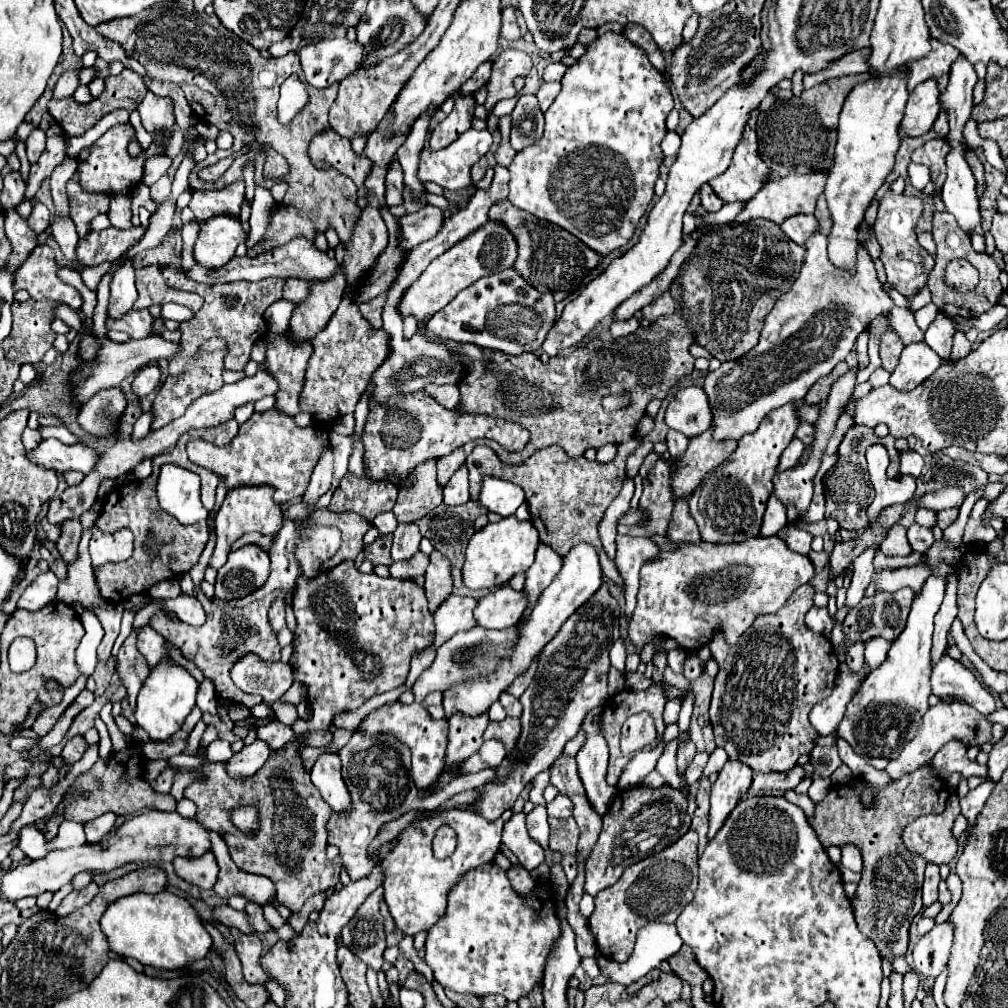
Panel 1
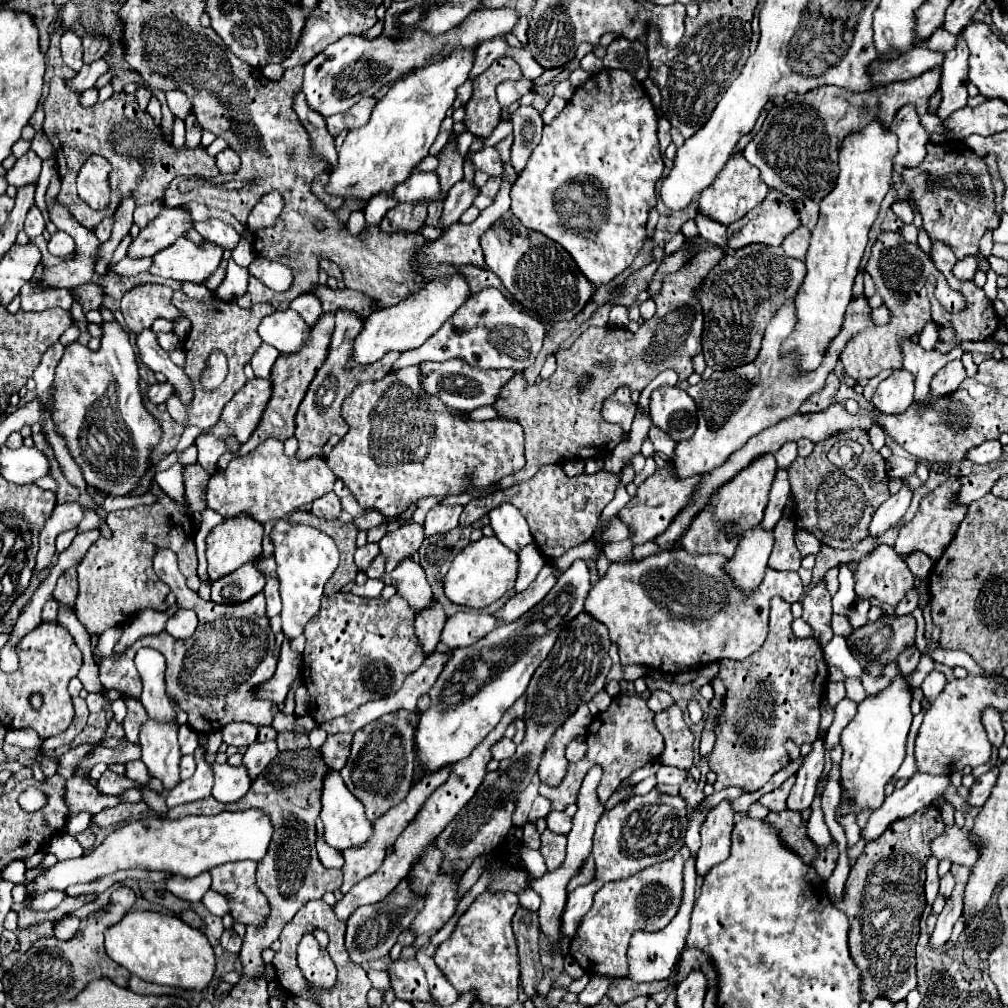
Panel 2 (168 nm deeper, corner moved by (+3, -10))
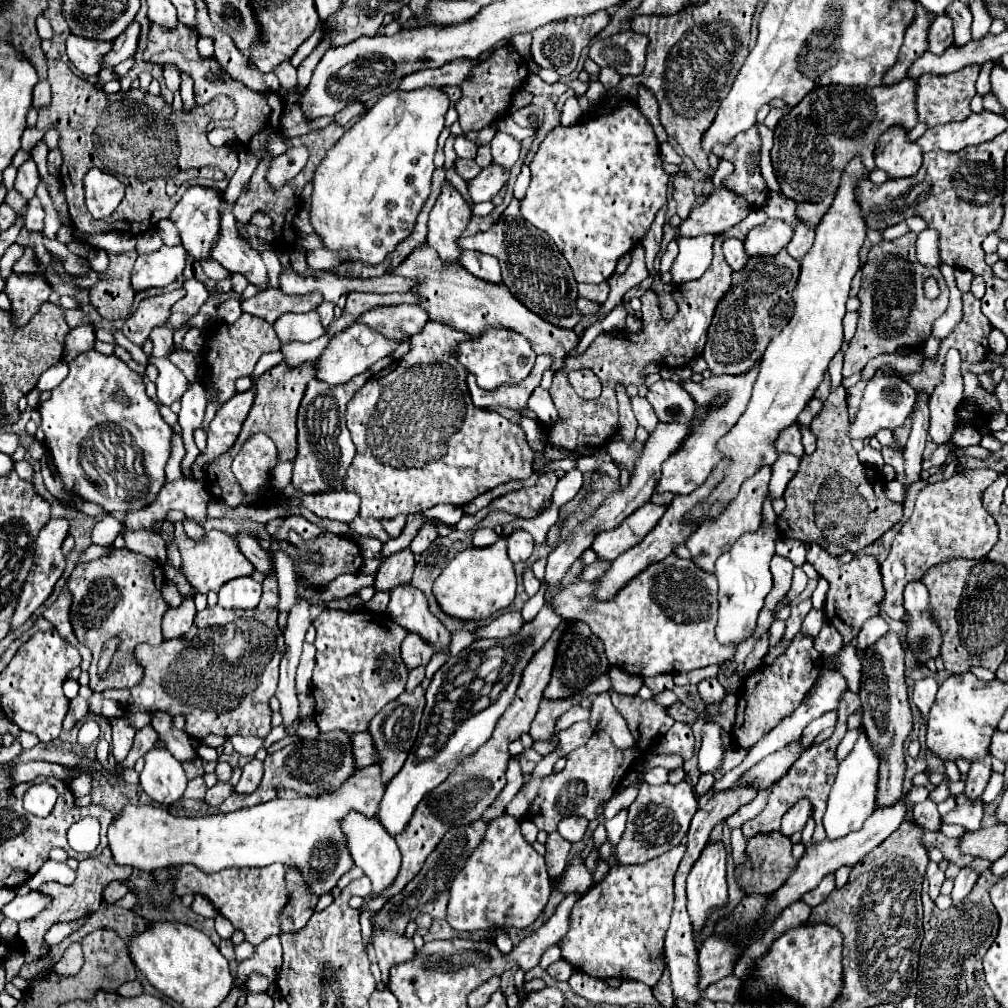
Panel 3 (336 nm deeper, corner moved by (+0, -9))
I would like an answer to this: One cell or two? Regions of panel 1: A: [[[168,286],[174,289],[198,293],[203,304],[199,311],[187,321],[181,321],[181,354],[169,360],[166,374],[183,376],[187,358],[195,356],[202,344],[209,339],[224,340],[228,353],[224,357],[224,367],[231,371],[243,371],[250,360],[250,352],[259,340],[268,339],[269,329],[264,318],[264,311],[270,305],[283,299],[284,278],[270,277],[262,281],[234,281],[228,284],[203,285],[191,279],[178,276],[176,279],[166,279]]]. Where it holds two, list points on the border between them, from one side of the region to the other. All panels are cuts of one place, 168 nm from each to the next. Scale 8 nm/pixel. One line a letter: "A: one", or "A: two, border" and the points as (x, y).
A: one

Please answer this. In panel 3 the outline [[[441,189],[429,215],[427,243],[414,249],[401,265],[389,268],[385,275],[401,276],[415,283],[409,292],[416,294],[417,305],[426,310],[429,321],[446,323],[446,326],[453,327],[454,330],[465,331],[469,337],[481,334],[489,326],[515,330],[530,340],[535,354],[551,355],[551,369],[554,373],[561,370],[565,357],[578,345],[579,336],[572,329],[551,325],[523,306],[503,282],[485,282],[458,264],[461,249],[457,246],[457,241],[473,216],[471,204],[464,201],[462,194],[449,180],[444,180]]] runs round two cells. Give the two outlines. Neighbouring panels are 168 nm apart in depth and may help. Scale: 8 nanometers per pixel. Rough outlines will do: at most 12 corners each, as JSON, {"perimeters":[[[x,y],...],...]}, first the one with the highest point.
{"perimeters":[[[445,179],[427,225],[427,243],[458,264],[458,237],[471,204]],[[428,243],[385,275],[415,283],[429,321],[469,337],[515,330],[554,373],[578,345],[503,282],[444,264]]]}

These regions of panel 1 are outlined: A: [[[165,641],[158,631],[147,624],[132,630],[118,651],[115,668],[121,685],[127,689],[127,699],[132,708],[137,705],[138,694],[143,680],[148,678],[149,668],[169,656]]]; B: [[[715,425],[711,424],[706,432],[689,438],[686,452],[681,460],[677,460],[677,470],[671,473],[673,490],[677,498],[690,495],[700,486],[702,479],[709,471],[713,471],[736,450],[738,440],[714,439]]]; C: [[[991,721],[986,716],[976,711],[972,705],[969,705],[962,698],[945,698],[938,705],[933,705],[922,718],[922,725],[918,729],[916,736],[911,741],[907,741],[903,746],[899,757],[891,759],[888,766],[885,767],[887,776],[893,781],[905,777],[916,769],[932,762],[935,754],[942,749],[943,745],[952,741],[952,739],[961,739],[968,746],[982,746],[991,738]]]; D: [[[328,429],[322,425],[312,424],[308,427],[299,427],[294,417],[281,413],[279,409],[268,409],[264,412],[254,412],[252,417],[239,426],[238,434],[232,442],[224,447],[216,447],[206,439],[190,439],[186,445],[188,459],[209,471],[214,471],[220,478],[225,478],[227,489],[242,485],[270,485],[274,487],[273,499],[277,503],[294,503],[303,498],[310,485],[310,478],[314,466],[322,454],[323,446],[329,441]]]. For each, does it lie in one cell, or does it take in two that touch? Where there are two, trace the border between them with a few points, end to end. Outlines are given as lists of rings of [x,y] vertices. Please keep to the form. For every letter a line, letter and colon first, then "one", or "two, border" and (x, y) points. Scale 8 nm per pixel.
A: two, border (134, 630), (135, 647), (145, 658), (149, 667)
B: one
C: one
D: one

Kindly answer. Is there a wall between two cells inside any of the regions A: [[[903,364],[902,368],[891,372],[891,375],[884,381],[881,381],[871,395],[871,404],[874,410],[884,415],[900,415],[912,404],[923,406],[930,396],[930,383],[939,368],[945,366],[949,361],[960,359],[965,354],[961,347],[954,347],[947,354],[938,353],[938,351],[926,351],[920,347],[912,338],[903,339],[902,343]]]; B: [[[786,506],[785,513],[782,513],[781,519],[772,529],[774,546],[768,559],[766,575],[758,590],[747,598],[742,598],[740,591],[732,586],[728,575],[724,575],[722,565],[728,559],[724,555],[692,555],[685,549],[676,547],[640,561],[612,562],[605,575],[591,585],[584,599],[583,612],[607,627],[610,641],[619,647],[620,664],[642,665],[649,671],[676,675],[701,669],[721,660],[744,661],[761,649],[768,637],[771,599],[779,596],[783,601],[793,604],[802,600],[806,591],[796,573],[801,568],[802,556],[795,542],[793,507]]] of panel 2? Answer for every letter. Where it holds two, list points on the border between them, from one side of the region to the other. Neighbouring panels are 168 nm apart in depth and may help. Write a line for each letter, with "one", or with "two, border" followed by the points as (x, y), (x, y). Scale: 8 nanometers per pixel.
A: two, border (901, 368), (904, 368), (912, 376), (912, 401), (914, 403)
B: two, border (768, 568), (782, 570), (795, 571)

